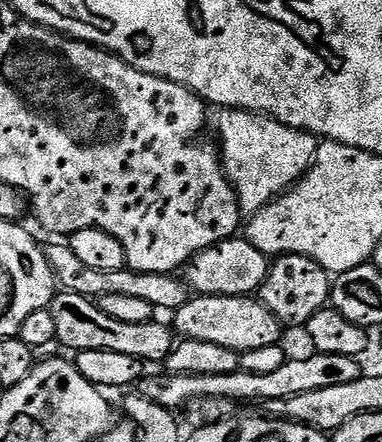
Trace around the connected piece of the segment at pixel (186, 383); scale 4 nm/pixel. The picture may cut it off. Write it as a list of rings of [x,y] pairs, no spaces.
[[[310,353],[307,359],[287,358],[280,369],[273,373],[248,373],[241,369],[232,373],[216,373],[215,375],[172,375],[161,373],[143,378],[140,383],[140,394],[171,409],[182,409],[196,399],[228,399],[235,404],[250,403],[253,399],[287,399],[300,393],[312,393],[312,389],[328,389],[332,385],[348,385],[348,381],[362,378],[364,368],[361,362],[352,357],[339,355],[320,355]]]

